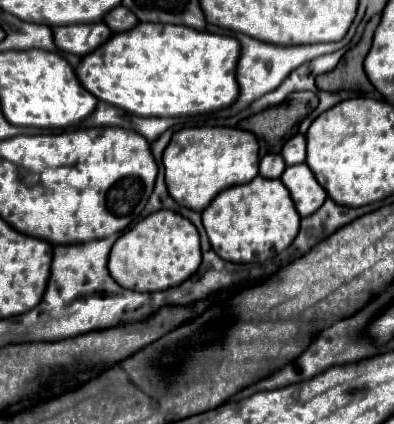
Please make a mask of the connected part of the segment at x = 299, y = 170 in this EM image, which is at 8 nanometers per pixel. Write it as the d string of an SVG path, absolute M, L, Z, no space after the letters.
M307 164L289 166L283 172L281 182L291 192L295 208L303 218L317 212L323 206L323 200L327 200L325 190L319 186L319 182L315 180L315 176Z

